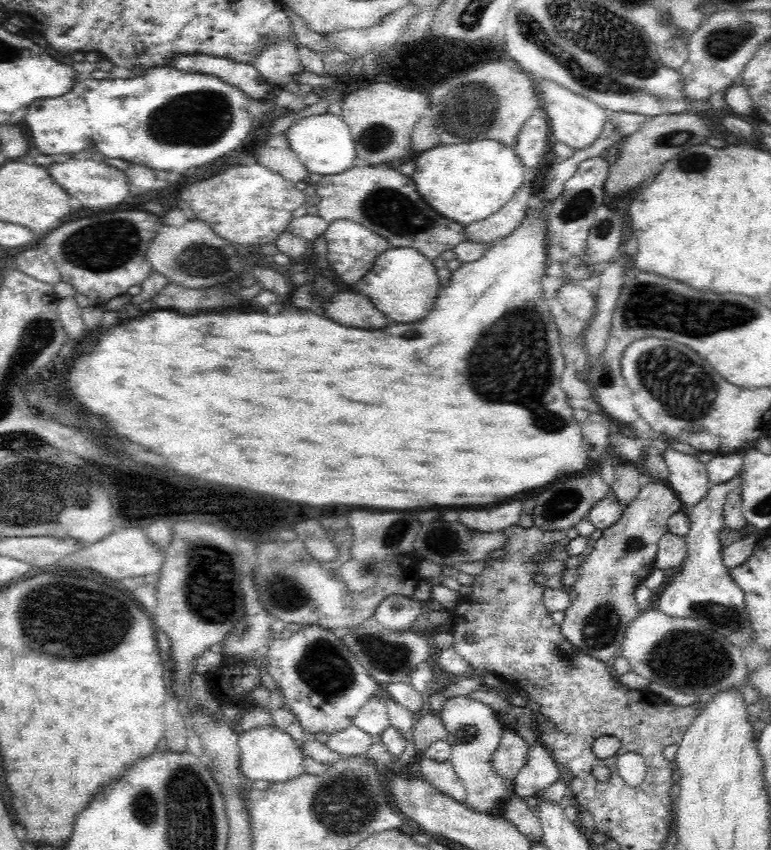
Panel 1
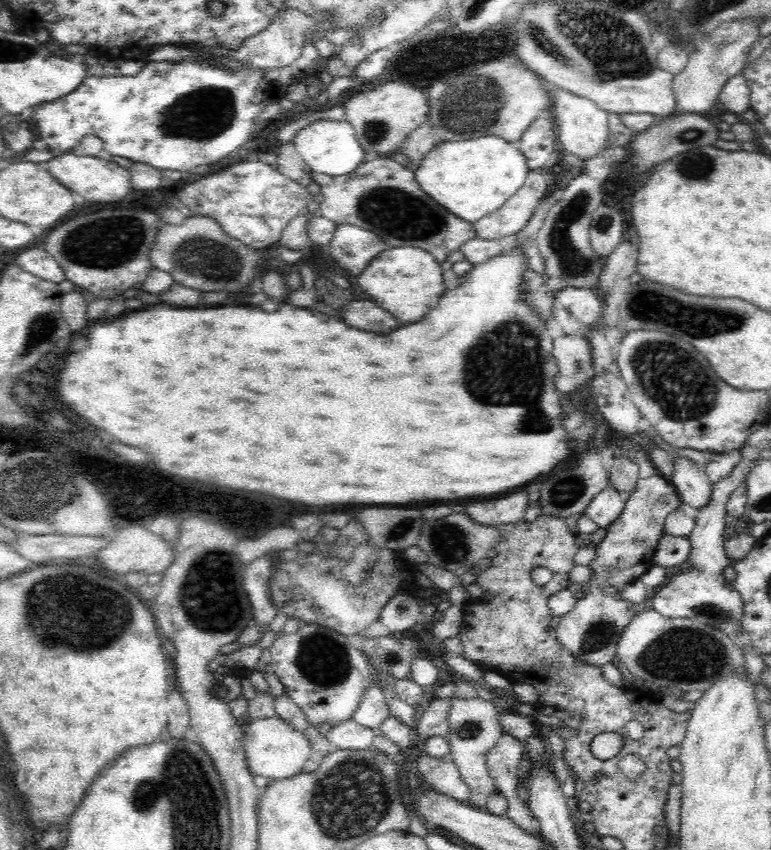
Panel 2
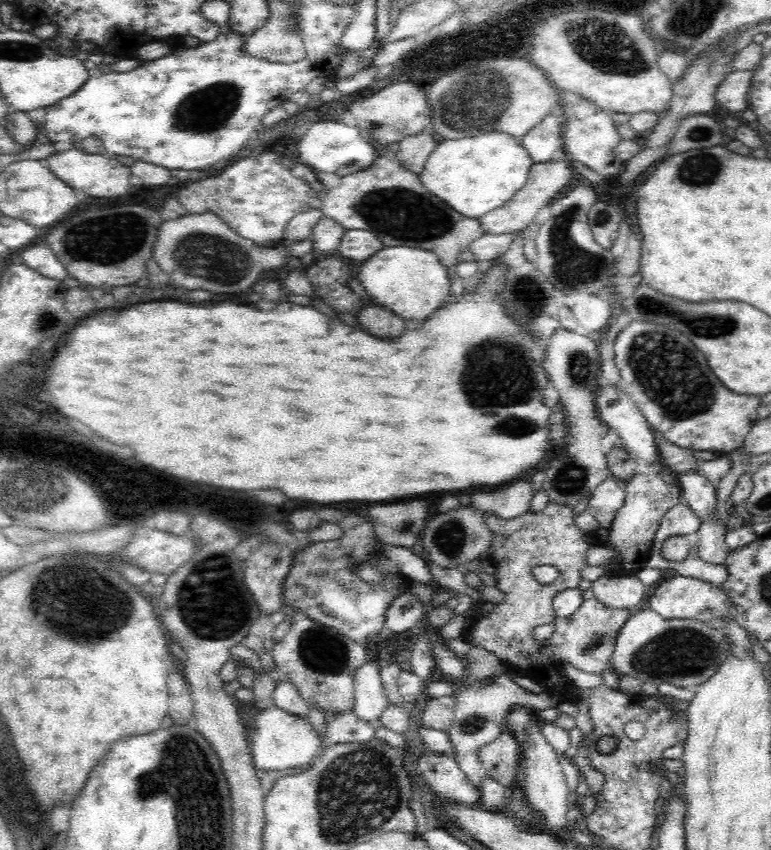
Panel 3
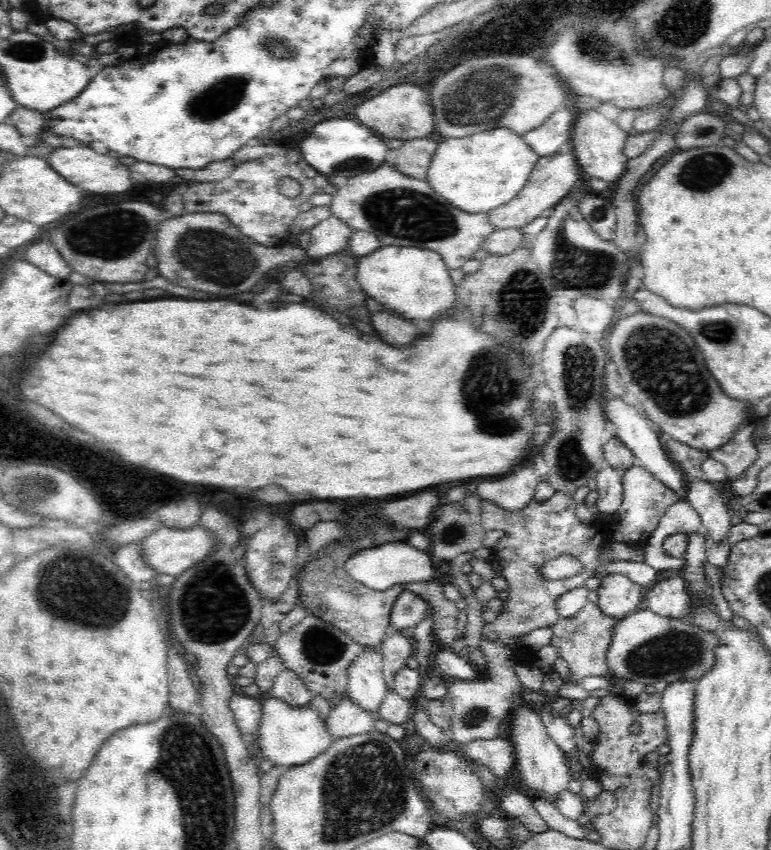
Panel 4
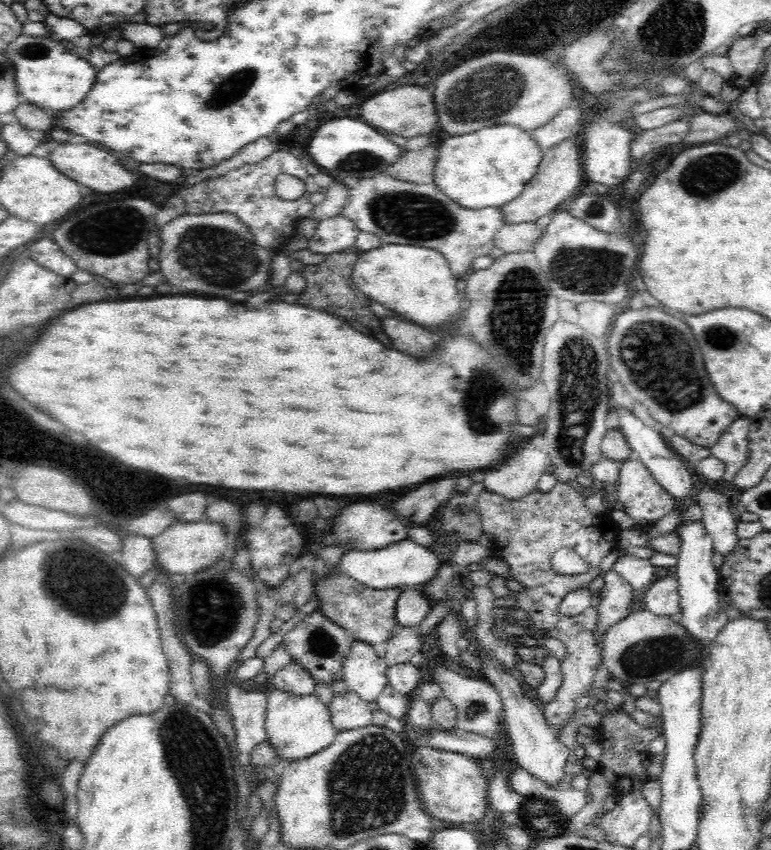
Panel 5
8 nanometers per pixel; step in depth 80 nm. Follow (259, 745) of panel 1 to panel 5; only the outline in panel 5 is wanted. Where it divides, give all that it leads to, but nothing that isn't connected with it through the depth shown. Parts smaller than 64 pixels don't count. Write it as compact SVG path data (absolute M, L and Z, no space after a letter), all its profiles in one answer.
M272 690L266 701L266 736L276 749L278 760L290 762L312 756L330 746L339 733L332 723L329 706L318 698L318 694L297 696L284 690Z

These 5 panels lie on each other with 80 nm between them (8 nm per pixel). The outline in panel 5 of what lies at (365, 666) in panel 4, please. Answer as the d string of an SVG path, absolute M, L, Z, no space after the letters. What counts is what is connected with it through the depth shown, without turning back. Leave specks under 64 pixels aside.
M353 639L350 652L343 660L343 680L349 691L370 704L380 698L389 684L387 668L378 646Z

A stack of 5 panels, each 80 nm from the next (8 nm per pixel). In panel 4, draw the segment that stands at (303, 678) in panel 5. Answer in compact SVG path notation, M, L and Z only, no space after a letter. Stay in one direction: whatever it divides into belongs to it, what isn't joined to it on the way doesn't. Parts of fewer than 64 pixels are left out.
M285 668L275 679L270 696L286 701L291 706L308 706L315 697L304 680L292 669Z

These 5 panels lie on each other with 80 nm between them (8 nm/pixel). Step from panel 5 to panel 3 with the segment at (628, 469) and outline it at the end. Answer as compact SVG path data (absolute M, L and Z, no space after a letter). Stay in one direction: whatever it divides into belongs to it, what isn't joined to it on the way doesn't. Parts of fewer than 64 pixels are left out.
M636 471L625 482L624 504L614 517L609 528L609 537L603 542L606 546L612 546L617 555L606 561L601 568L605 568L607 574L634 574L646 567L662 517L679 502L682 502L680 486L666 482L660 474L641 474Z

